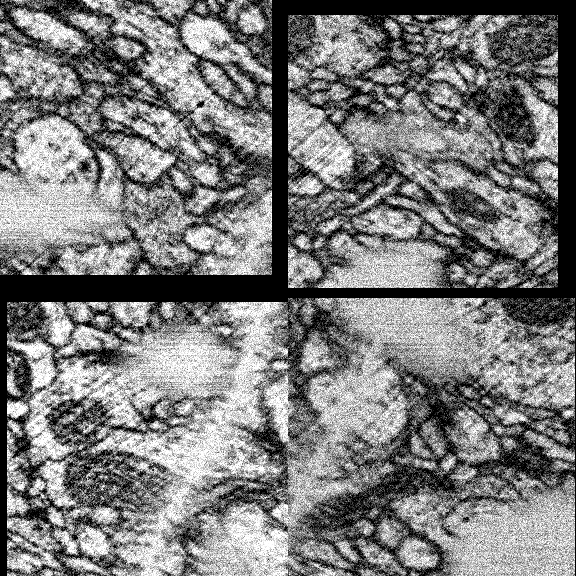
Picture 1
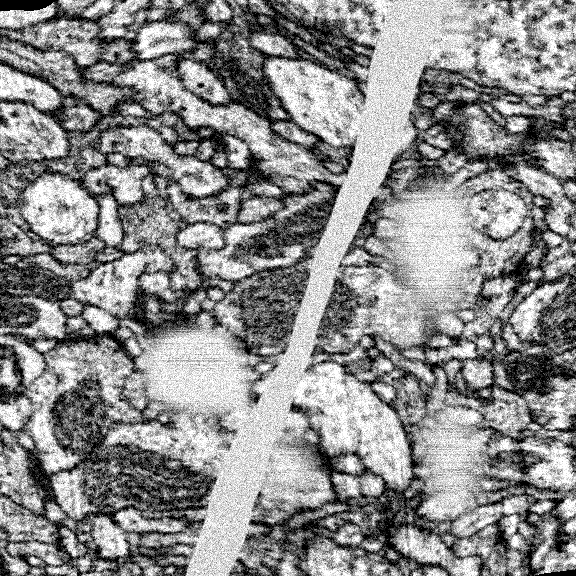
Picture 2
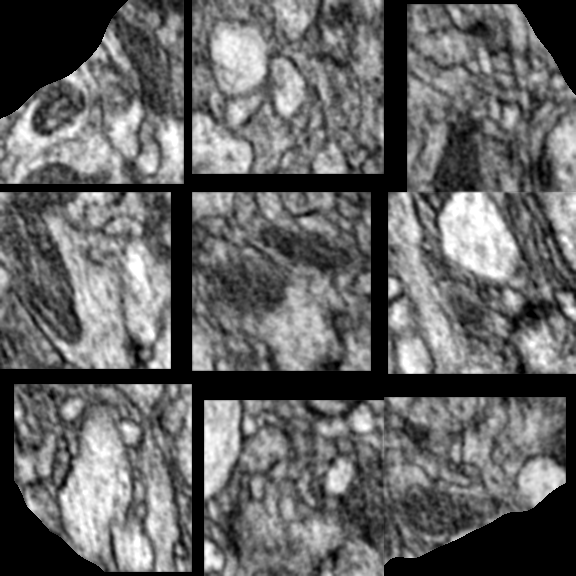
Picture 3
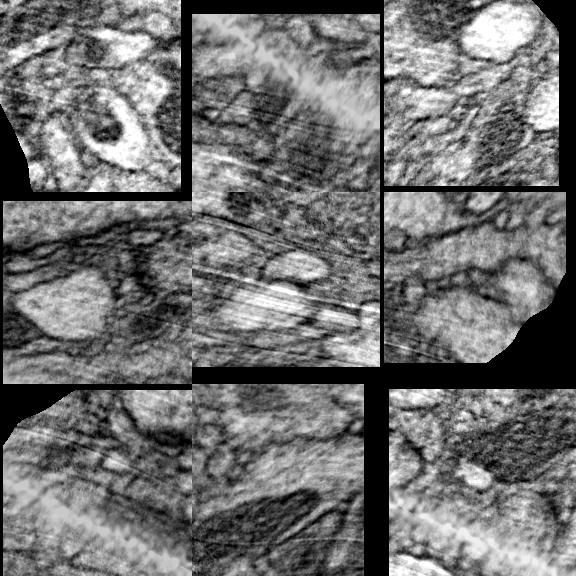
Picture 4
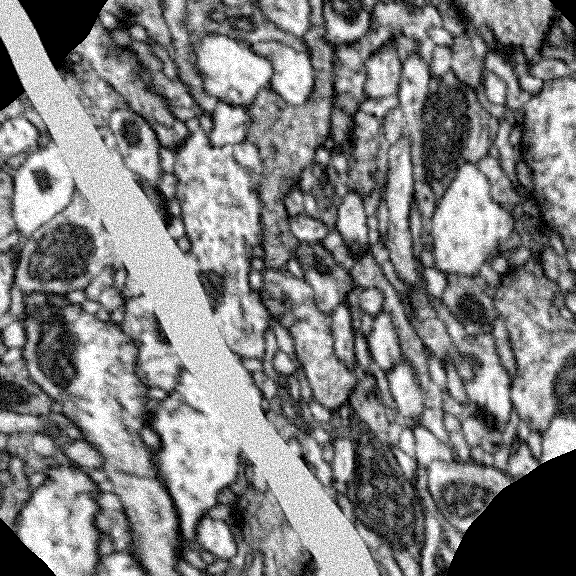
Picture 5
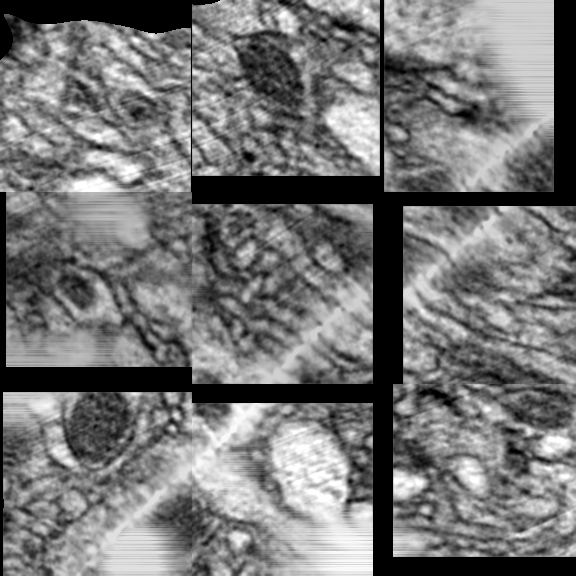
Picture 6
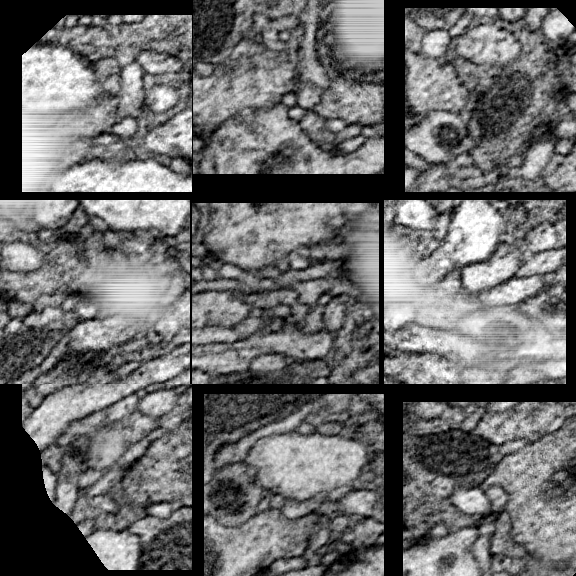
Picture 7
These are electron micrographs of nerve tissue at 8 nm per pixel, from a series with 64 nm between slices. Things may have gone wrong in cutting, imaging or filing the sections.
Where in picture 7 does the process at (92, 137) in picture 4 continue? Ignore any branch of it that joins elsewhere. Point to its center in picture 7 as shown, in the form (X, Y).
(433, 45)

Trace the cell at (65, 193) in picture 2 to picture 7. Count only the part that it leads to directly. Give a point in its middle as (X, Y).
(472, 234)

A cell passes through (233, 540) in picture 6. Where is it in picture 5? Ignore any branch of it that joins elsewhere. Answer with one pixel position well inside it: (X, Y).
(81, 453)

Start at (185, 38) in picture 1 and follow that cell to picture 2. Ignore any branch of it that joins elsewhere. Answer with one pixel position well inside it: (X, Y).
(158, 39)

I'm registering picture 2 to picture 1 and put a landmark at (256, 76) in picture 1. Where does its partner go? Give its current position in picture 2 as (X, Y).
(226, 62)

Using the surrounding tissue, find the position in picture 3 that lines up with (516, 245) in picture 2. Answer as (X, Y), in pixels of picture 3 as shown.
(436, 426)

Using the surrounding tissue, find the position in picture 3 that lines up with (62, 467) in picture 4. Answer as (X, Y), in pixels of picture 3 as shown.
(495, 68)

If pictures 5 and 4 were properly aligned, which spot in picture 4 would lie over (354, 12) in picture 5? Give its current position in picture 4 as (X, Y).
(251, 201)

